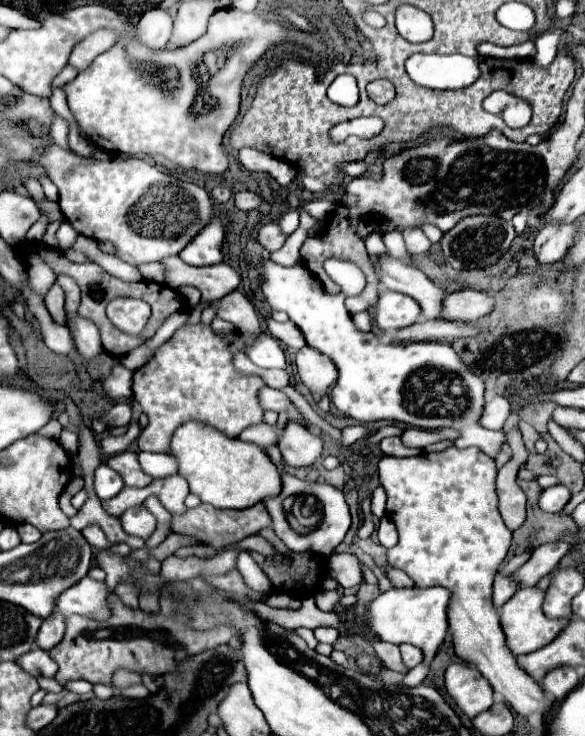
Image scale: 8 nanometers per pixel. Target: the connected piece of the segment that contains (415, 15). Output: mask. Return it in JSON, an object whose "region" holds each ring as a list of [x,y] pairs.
{"region":[[[400,6],[396,10],[396,28],[408,42],[426,42],[434,34],[432,20],[416,6]]]}

